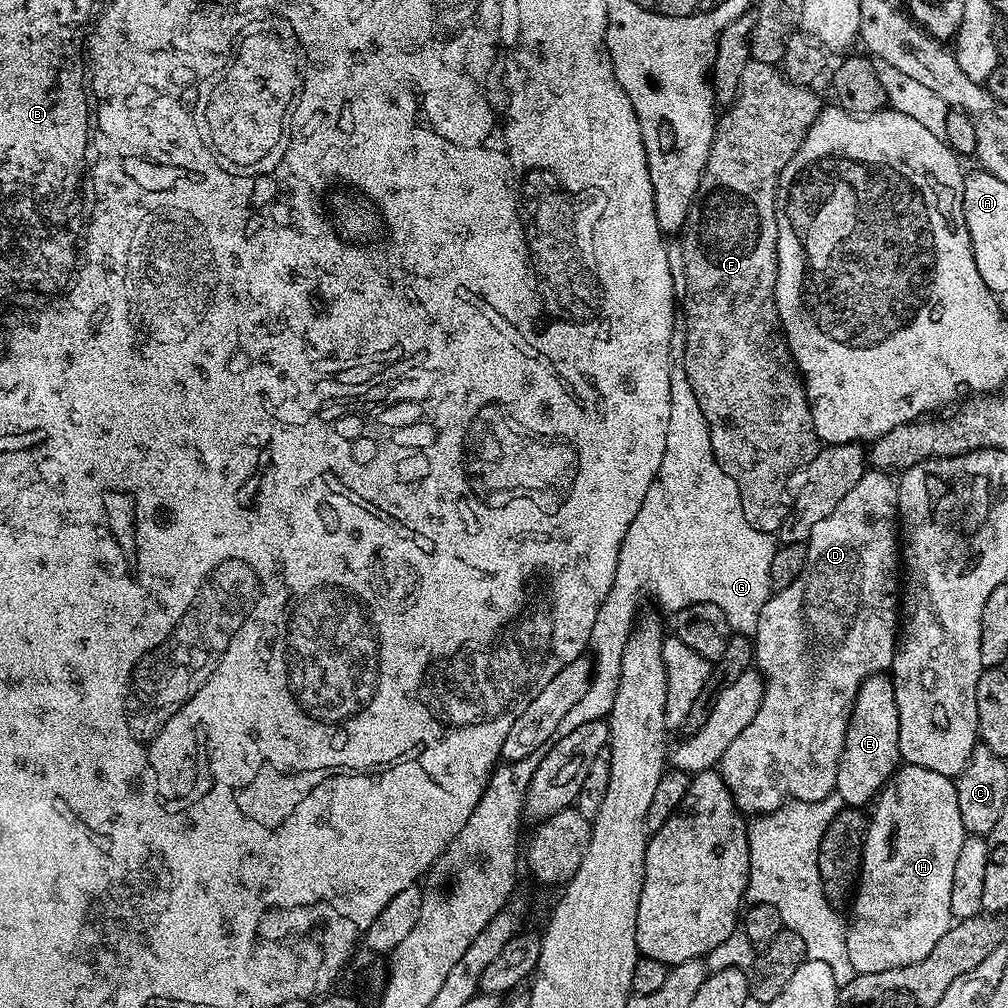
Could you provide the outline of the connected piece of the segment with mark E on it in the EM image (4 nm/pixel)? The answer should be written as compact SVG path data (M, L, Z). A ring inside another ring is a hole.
M888 674L868 676L854 698L850 722L844 735L844 749L838 762L835 791L845 806L863 809L875 801L880 789L900 763L898 702L894 698L892 677Z

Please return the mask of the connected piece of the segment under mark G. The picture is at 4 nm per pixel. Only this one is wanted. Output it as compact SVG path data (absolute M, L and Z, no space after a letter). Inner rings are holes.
M678 318L670 334L670 422L666 426L666 451L662 453L662 466L658 466L658 474L654 482L650 482L650 490L646 490L646 498L642 501L634 522L630 522L626 538L622 538L622 546L618 550L618 570L614 570L614 586L610 586L610 594L606 594L606 602L602 602L598 618L594 618L590 641L590 656L594 661L590 688L572 707L570 714L566 714L562 722L558 722L557 737L570 734L570 730L578 730L578 726L586 722L605 719L614 706L614 694L618 694L618 678L622 674L622 650L626 650L626 642L638 619L636 607L644 592L649 592L668 614L698 602L717 604L722 614L726 614L726 622L733 633L752 634L758 626L762 606L766 606L774 591L770 582L770 562L774 559L777 541L773 533L754 530L754 526L746 522L738 486L734 478L730 478L730 474L726 474L726 470L718 466L718 458L714 458L708 423L686 378L685 342L684 321Z

